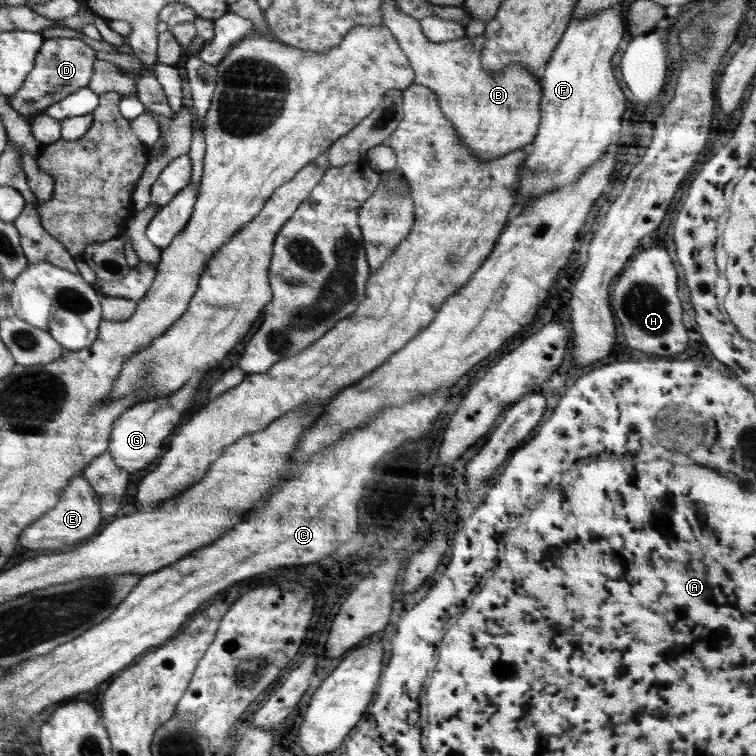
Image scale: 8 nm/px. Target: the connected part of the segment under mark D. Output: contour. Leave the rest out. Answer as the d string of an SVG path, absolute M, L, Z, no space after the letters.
M72 36L45 39L34 59L34 67L25 75L22 85L14 93L8 95L9 106L28 122L29 117L70 96L73 92L80 90L80 87L88 86L96 59L94 49L82 39Z

